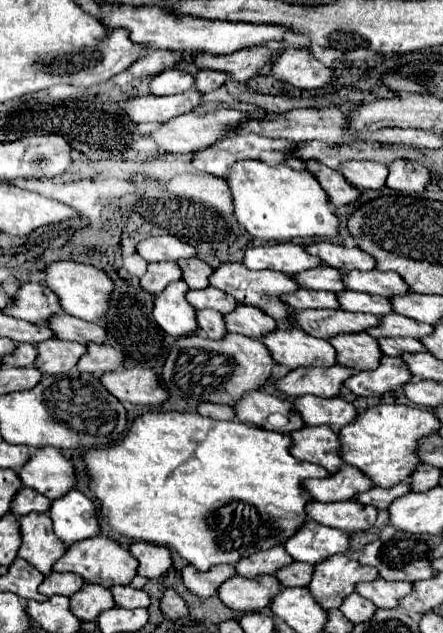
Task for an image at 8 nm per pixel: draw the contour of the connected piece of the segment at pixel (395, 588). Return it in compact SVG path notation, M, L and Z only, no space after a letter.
M379 576L379 580L355 584L355 592L371 600L377 608L397 608L397 600L409 594L411 586L411 582L389 582Z

